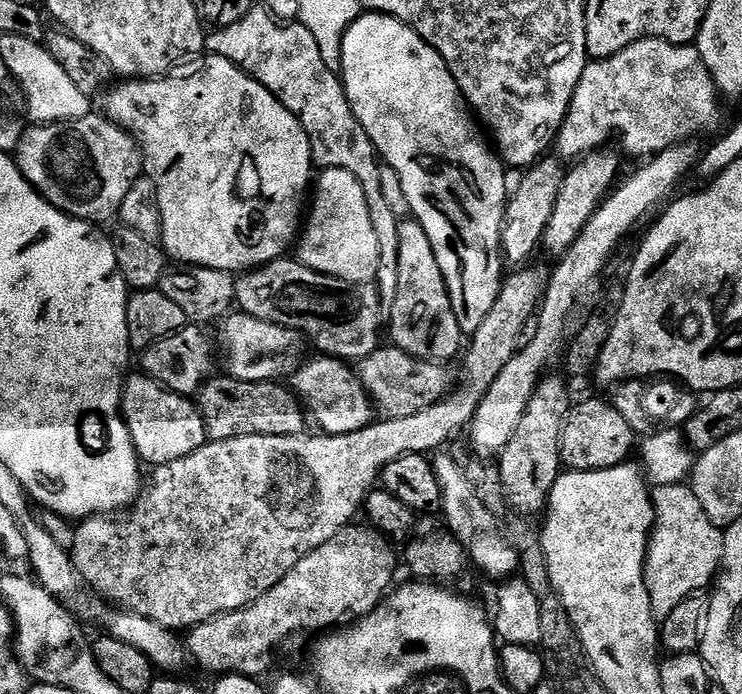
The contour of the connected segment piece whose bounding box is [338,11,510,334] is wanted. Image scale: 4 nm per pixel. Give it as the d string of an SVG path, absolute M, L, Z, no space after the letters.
M365 11L346 30L341 46L341 68L338 75L344 85L344 93L352 107L354 118L360 123L362 130L366 130L370 142L376 148L377 157L389 167L396 169L402 180L402 187L406 190L406 197L410 202L411 215L422 226L422 230L426 230L426 238L430 238L430 246L434 246L434 258L438 258L438 270L442 270L442 278L446 282L446 290L450 294L450 302L454 306L454 318L458 318L461 333L476 332L478 326L482 326L486 314L490 314L490 310L500 293L502 277L505 275L506 264L502 259L500 239L504 229L504 210L508 207L510 195L510 183L508 184L507 178L504 177L506 165L503 159L490 147L489 141L482 135L464 95L460 93L458 82L454 82L454 74L450 74L450 70L444 59L438 54L438 50L431 48L409 24L403 24L402 21L396 20L392 16L386 16L383 12Z

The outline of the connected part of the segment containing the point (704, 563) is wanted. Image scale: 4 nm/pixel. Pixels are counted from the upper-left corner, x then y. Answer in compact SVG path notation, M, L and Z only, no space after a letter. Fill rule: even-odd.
M687 483L658 485L651 489L651 494L656 523L652 525L652 534L648 542L644 581L650 594L652 613L657 621L663 622L686 597L703 593L715 581L720 565L724 562L724 532L714 522L710 522L710 518L706 518L702 502L698 502L698 498Z

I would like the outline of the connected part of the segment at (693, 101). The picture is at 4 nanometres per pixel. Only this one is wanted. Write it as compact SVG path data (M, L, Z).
M658 39L639 40L626 46L618 54L604 60L592 60L586 65L572 95L568 112L564 115L564 122L555 133L554 148L561 152L561 157L581 158L605 147L611 141L608 139L616 135L624 139L625 153L628 151L632 156L651 158L657 152L664 152L675 144L691 141L696 138L692 136L706 131L711 126L712 119L720 112L719 102L721 103L716 84L695 46L668 44L665 40Z

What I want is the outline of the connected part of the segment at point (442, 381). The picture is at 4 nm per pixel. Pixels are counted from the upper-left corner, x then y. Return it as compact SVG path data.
M381 346L374 354L359 361L358 371L364 389L385 417L409 416L444 399L454 387L451 367L431 360L419 360L395 346Z

